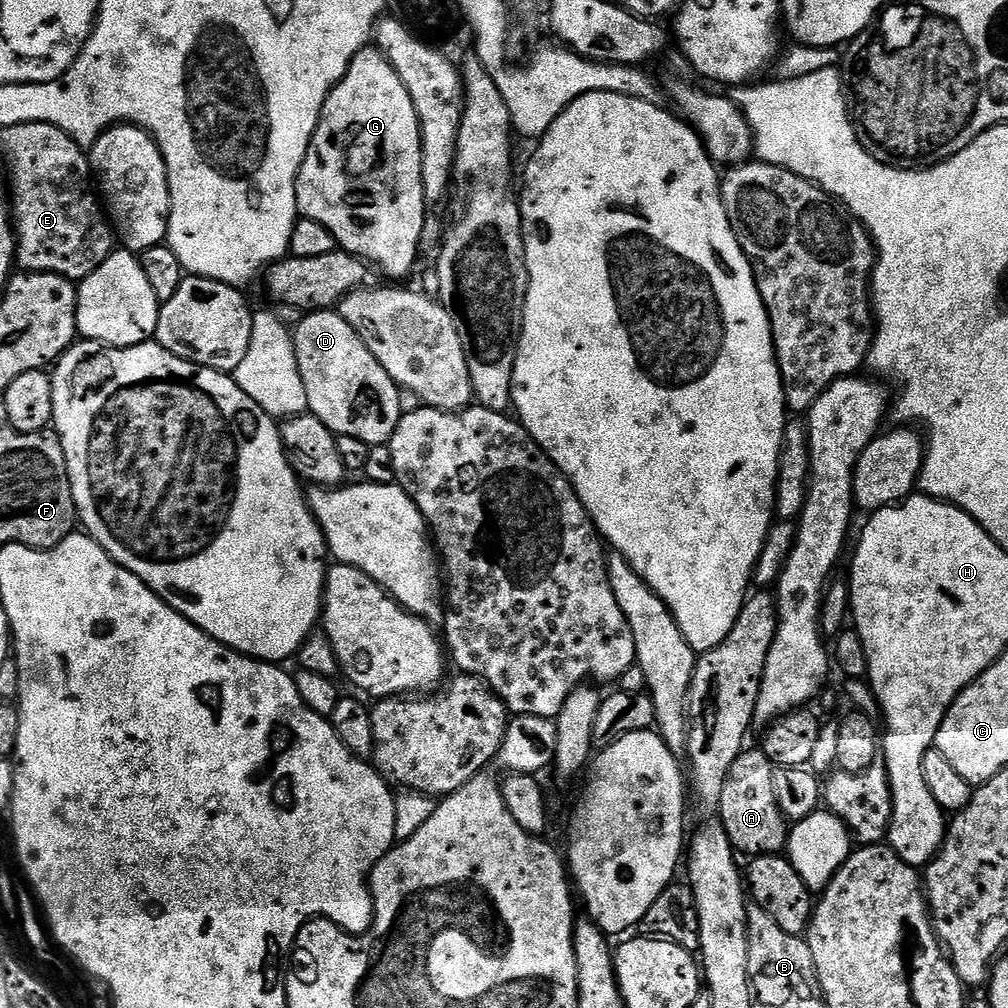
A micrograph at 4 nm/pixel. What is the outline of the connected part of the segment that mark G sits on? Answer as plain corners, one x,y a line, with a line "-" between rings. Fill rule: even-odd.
361,48
344,77
326,98
296,179
296,206
303,219
326,226
343,251
359,256
381,273
384,271
386,275
393,276
396,279
393,281
403,281
400,280
403,276
411,274
416,255
422,252
420,239
426,219
420,119
414,110
414,102
410,102
406,86
402,86
402,78
398,78
394,66
390,66
379,48

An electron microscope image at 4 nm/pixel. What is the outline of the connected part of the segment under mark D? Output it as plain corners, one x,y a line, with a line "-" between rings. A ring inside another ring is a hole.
325,310
323,312
309,312
299,317
296,328
291,333
293,348
296,351
297,366
301,372
302,382
305,384
306,398
308,399
307,411
317,416
337,436
358,438
370,446
384,446
396,433
396,427
402,415
400,408
401,389
382,370
378,358
370,354
366,342
340,316
339,311

